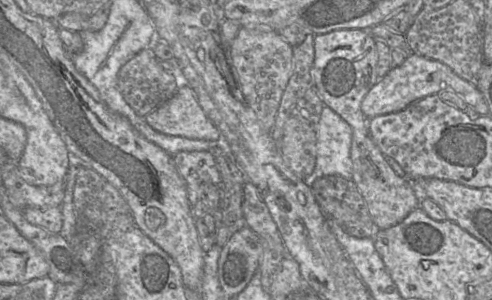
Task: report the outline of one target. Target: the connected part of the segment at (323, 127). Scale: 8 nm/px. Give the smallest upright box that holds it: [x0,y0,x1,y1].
[305,105,353,186]

